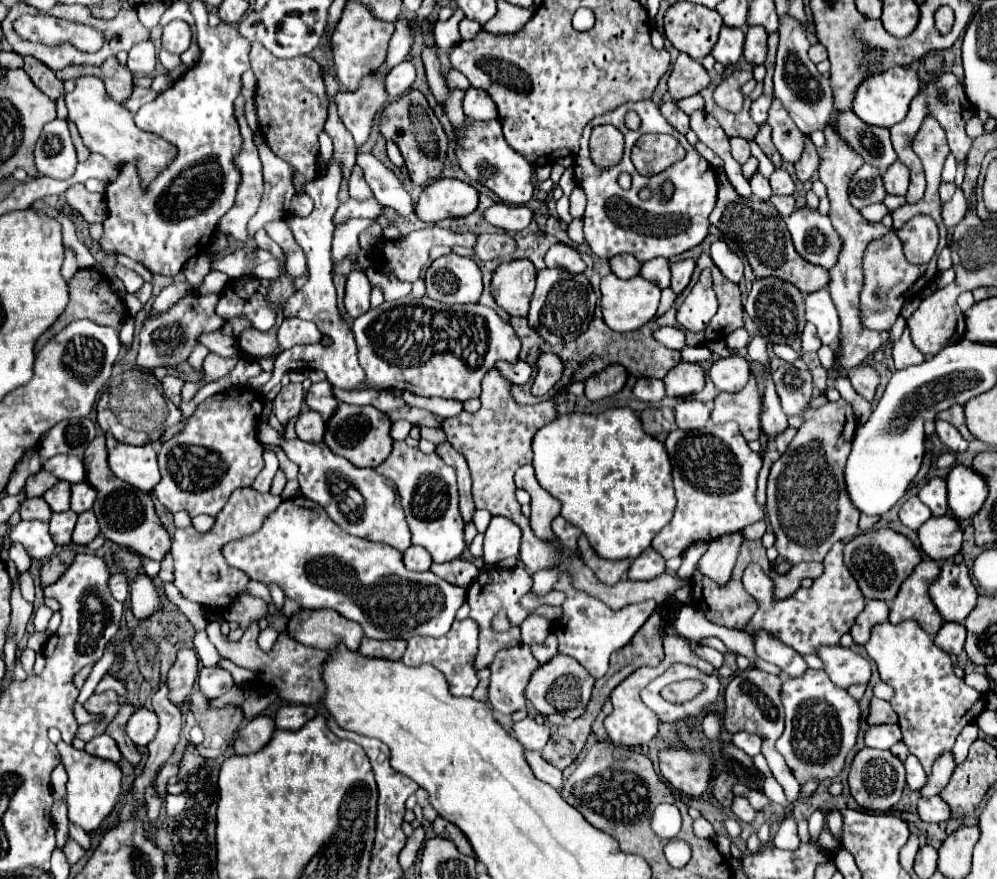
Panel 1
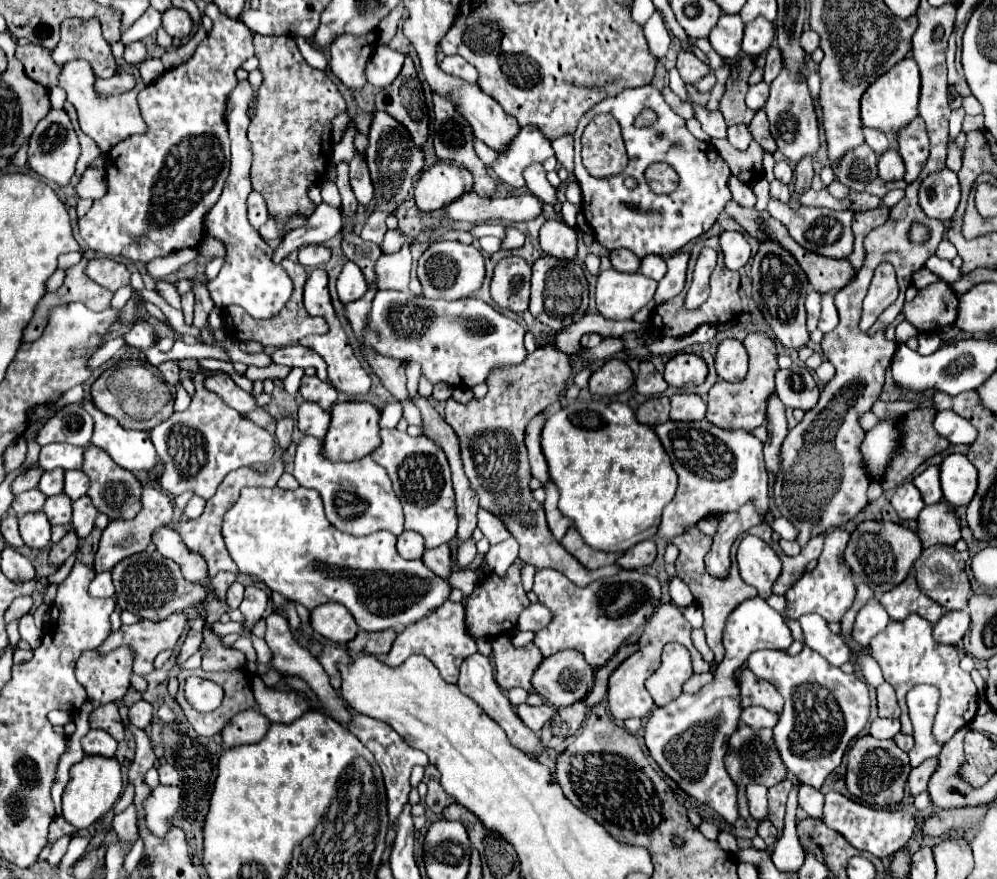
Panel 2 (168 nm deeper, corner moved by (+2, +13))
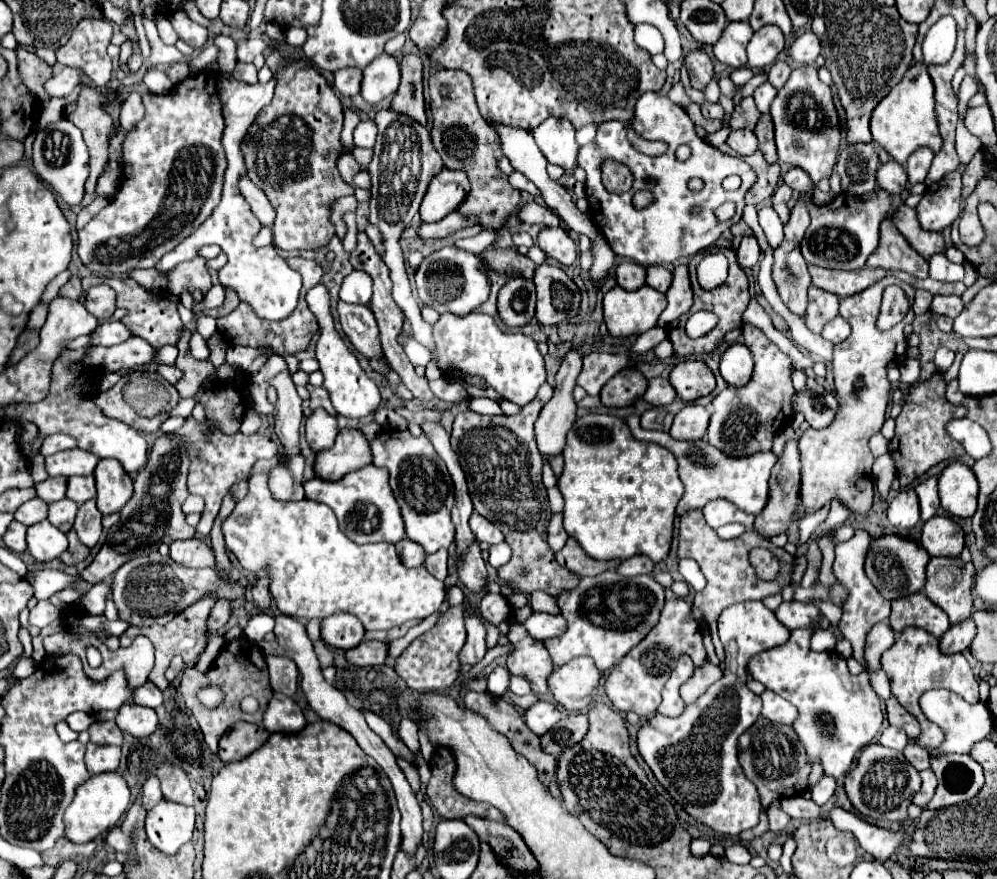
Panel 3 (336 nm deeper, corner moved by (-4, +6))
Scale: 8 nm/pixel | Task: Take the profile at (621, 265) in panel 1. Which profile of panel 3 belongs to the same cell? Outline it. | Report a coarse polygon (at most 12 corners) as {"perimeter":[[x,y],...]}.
{"perimeter":[[623,261],[615,271],[619,287],[645,285],[645,267]]}

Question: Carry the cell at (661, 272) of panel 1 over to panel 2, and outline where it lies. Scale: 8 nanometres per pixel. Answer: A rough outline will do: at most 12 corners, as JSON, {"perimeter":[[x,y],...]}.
{"perimeter":[[657,254],[641,260],[641,272],[659,282],[667,272]]}

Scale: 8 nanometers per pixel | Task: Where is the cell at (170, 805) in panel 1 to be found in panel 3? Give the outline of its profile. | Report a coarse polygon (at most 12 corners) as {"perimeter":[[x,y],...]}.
{"perimeter":[[161,799],[145,821],[149,841],[177,853],[195,831],[195,809]]}

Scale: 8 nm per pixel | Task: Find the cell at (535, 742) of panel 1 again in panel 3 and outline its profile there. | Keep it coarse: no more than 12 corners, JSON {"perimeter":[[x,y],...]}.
{"perimeter":[[537,701],[525,711],[535,735],[543,735],[563,717],[557,705]]}

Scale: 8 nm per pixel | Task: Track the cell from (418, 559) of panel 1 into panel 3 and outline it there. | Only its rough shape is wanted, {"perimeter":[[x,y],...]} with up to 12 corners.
{"perimeter":[[403,539],[395,547],[405,567],[423,565],[421,545]]}

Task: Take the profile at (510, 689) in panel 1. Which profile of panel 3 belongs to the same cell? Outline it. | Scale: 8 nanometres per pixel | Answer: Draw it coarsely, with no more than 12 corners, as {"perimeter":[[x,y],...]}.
{"perimeter":[[511,623],[511,675],[531,681],[535,695],[549,691],[555,667],[543,641]]}

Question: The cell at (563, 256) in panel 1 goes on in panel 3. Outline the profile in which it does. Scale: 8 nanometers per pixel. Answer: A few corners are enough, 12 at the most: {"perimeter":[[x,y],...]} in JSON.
{"perimeter":[[543,227],[537,245],[561,265],[573,265],[577,245],[563,227]]}

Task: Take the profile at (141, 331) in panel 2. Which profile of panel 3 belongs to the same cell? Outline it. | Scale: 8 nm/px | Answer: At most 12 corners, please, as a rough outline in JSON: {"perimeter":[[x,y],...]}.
{"perimeter":[[101,321],[93,345],[117,345],[131,337],[121,321]]}

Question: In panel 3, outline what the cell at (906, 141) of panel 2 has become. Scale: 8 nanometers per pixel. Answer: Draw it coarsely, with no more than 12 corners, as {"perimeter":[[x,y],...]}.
{"perimeter":[[929,149],[909,157],[905,171],[911,185],[925,181],[933,161]]}

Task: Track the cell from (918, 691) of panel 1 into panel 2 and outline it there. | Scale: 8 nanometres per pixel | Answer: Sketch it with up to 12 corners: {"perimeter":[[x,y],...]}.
{"perimeter":[[917,614],[891,620],[869,644],[901,706],[917,684],[939,690],[941,746],[977,714],[977,686],[955,646]]}

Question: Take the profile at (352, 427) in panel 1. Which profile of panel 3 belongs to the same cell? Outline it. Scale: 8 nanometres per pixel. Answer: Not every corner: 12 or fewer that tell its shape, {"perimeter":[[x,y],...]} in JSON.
{"perimeter":[[343,429],[313,469],[337,481],[369,463],[367,439]]}

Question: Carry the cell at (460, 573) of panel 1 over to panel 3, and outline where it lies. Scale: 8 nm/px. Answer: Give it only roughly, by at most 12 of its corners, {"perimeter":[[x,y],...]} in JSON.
{"perimeter":[[447,549],[427,555],[425,567],[443,581],[447,577]]}

